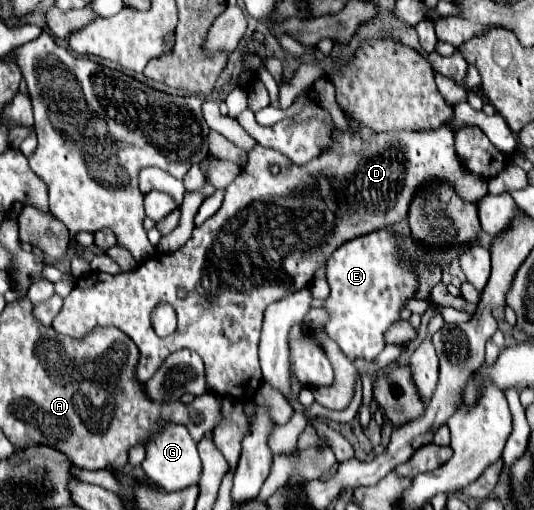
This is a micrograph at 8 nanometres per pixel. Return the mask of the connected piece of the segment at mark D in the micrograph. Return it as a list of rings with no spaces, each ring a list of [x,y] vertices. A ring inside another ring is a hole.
[[[307,100],[303,110],[295,114],[291,120],[293,122],[321,120],[321,122],[331,124],[333,146],[321,152],[321,156],[317,156],[313,162],[295,166],[281,152],[255,144],[247,152],[247,162],[241,168],[241,174],[227,186],[227,196],[221,210],[213,214],[207,222],[197,226],[193,230],[193,236],[179,250],[159,252],[153,258],[139,264],[135,270],[123,272],[117,276],[111,276],[105,272],[89,272],[87,276],[79,278],[71,294],[65,298],[61,312],[55,316],[53,328],[73,338],[81,338],[83,334],[93,330],[93,326],[115,326],[123,330],[125,334],[131,334],[131,340],[137,344],[141,352],[141,360],[137,366],[137,378],[141,382],[147,382],[149,376],[153,376],[159,370],[159,366],[165,362],[169,354],[183,348],[193,350],[201,356],[205,364],[207,384],[213,392],[217,392],[219,396],[237,396],[237,400],[241,402],[253,400],[255,392],[263,384],[259,358],[257,358],[257,346],[259,346],[263,312],[271,302],[277,302],[285,298],[287,294],[305,288],[315,276],[319,262],[325,262],[341,244],[353,238],[365,236],[369,232],[381,230],[381,228],[391,228],[393,224],[405,220],[415,192],[425,184],[445,182],[465,202],[479,200],[481,196],[485,196],[487,180],[473,176],[473,172],[465,170],[465,166],[455,154],[453,136],[457,130],[465,126],[481,128],[485,136],[509,157],[517,148],[513,132],[509,130],[507,122],[501,116],[485,116],[483,112],[475,112],[467,102],[455,104],[453,118],[445,122],[443,126],[435,130],[421,130],[421,132],[411,132],[411,130],[373,132],[369,126],[359,122],[349,112],[345,112],[345,116],[355,124],[355,132],[337,128],[335,122],[331,120],[331,114],[323,106],[319,106],[313,100]],[[273,162],[281,166],[281,172],[277,176],[269,172],[269,164]],[[237,258],[243,258],[243,264],[239,264]],[[179,286],[185,286],[185,290],[189,292],[185,300],[177,298]],[[163,302],[171,304],[177,310],[177,318],[179,318],[179,326],[175,334],[169,338],[159,338],[149,322],[151,310]],[[225,324],[235,324],[237,336],[227,332]]]

